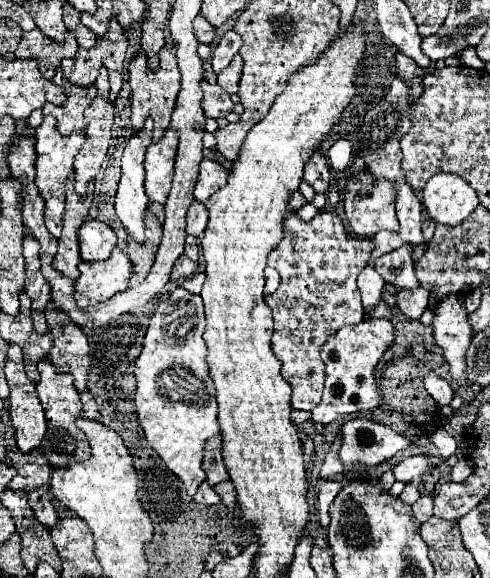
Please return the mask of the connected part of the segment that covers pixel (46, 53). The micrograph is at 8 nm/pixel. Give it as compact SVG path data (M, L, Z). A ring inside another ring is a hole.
M38 28L22 36L18 48L16 48L16 58L34 58L38 62L38 68L44 78L52 80L56 68L60 66L60 60L72 58L78 52L78 44L74 35L68 32L66 40L62 44L48 40Z

